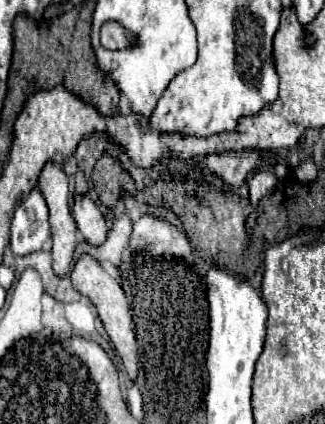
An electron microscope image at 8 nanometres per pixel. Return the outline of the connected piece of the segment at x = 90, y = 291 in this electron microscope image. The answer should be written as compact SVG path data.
M87 254L81 256L81 258L75 262L75 266L73 266L73 270L71 270L71 282L73 282L73 288L75 288L77 292L81 292L83 296L87 296L87 298L93 302L93 306L97 308L97 314L99 314L99 318L101 318L101 322L103 322L103 326L105 326L105 330L107 330L107 334L109 334L109 338L111 338L113 348L115 348L117 354L121 356L121 362L123 362L123 366L125 366L129 378L135 382L135 380L137 380L137 372L139 372L139 352L135 325L133 318L131 318L129 302L127 302L127 298L125 298L123 288L103 270L103 266L101 266L97 260L93 260L93 258L87 256Z

